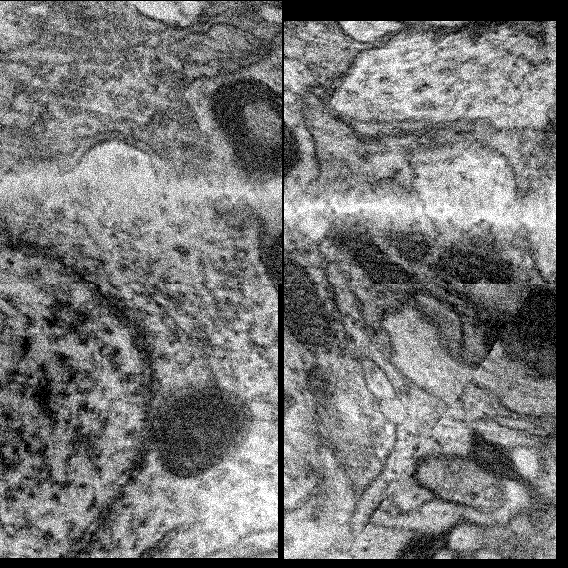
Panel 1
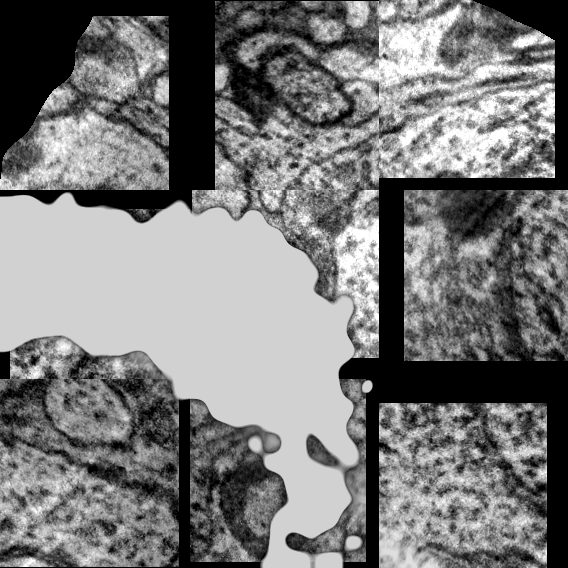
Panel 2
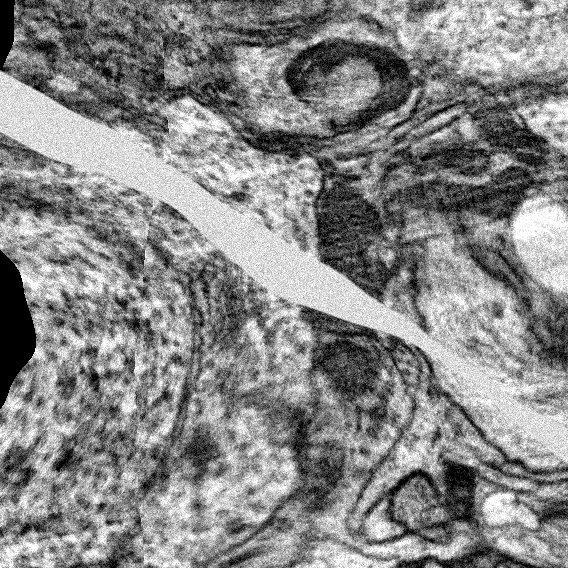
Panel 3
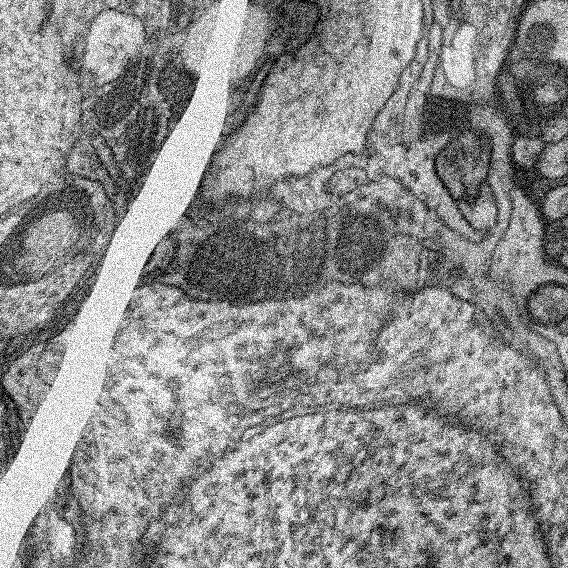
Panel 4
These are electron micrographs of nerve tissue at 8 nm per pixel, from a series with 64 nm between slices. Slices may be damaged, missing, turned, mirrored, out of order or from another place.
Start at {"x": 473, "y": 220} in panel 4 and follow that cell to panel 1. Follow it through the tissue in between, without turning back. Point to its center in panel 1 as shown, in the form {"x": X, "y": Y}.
{"x": 404, "y": 489}

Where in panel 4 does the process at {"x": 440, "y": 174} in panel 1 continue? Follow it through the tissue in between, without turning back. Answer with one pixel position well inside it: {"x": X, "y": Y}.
{"x": 115, "y": 42}

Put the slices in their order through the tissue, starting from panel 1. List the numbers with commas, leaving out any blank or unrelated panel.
1, 2, 3, 4

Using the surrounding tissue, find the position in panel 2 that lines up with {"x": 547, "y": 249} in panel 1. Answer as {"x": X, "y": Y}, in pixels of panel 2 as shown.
{"x": 72, "y": 358}

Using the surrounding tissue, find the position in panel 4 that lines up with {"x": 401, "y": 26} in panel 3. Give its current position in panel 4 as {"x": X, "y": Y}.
{"x": 11, "y": 196}

